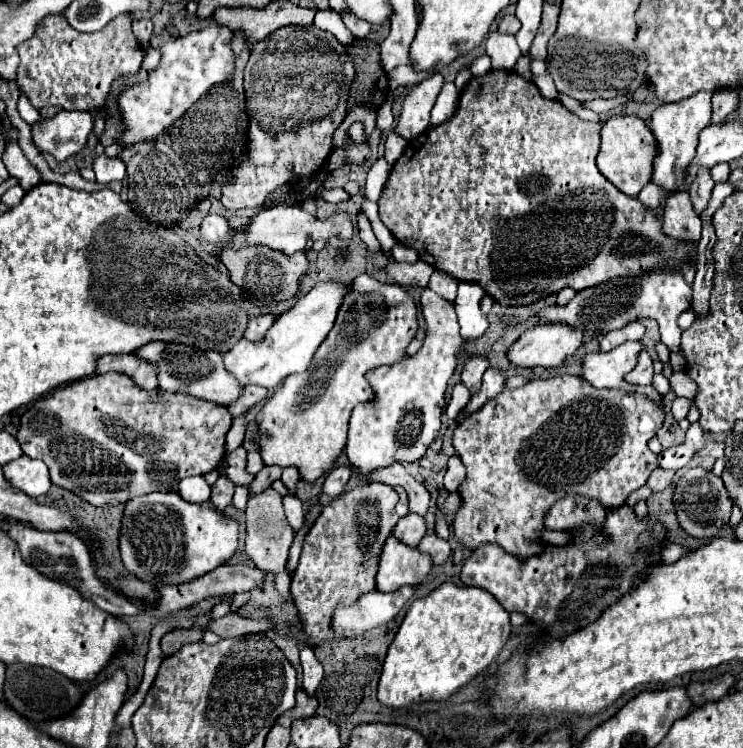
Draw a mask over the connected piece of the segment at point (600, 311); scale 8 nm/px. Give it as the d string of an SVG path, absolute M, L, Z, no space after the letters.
M659 267L645 271L639 277L621 277L609 279L607 283L587 287L577 291L577 295L567 305L547 305L537 313L539 325L561 323L571 329L579 329L589 337L591 333L607 335L609 331L621 329L633 321L655 319L661 327L661 339L669 347L669 351L679 349L681 345L681 329L677 325L677 315L691 305L691 287L683 281L683 275L675 267Z

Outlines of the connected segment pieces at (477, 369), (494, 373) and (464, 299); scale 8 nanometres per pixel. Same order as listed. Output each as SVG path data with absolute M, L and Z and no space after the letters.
M479 357L467 359L465 369L463 369L463 377L461 377L463 383L465 383L465 385L471 385L471 383L481 385L481 373L483 373L487 367L489 367L487 359L479 359Z
M489 369L489 371L485 371L481 391L479 391L477 395L473 395L473 399L465 405L465 409L467 409L469 413L481 409L483 403L485 403L487 399L497 397L497 395L503 391L503 383L505 383L505 377L501 375L501 371L497 371L497 369Z
M467 281L459 283L453 305L455 305L457 317L459 317L461 335L465 335L467 339L481 337L485 333L485 329L489 327L487 317L479 309L479 301L483 299L483 295L485 295L485 291L481 287L477 287L477 283L467 283Z

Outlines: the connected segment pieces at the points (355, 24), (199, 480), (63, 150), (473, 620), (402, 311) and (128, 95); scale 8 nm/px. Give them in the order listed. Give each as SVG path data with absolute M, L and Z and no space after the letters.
M339 13L339 17L341 17L341 21L345 23L345 27L347 27L355 37L359 37L359 39L363 39L363 37L369 33L369 29L371 29L371 23L355 17L353 13Z
M189 477L189 479L183 479L179 483L179 495L183 499L189 499L193 503L203 503L209 499L211 495L211 487L205 483L203 477Z
M59 111L53 119L41 119L41 123L33 127L33 141L43 153L53 153L53 157L57 157L57 161L63 161L85 149L89 133L93 131L93 123L95 123L93 113Z
M443 583L429 595L411 603L393 643L389 645L381 679L379 679L379 701L393 707L405 707L419 701L441 701L451 697L457 689L475 679L503 649L511 637L511 613L481 587L465 587L455 583Z
M367 273L355 277L351 281L349 293L343 297L335 327L331 329L327 339L317 349L317 355L313 357L313 367L309 367L309 371L301 375L291 375L287 379L287 385L277 389L257 414L259 433L255 437L255 443L259 445L263 463L281 467L295 465L301 477L307 481L315 481L319 475L327 473L335 465L335 459L345 447L353 407L373 397L373 391L365 381L365 373L377 365L393 365L403 359L405 349L417 331L415 313L415 301L399 285L379 283Z
M211 25L207 29L163 43L159 67L149 73L149 79L145 83L129 87L119 97L123 109L121 121L127 125L127 131L119 137L117 143L139 143L161 135L213 85L229 81L233 75L233 61L235 61L231 51L231 39L233 33L229 29Z

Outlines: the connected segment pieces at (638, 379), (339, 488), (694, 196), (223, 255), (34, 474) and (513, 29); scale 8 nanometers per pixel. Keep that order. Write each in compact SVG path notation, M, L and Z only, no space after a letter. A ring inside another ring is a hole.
M641 351L637 357L637 365L635 369L625 375L627 383L637 383L637 385L651 385L651 377L653 377L653 361L649 357L647 351Z
M347 465L333 467L327 473L327 477L325 477L325 483L321 487L321 493L329 495L329 497L339 497L345 491L347 481L349 481L349 467Z
M701 171L701 175L693 181L693 187L689 187L689 197L693 203L693 209L697 213L701 213L711 197L711 189L713 189L713 179L709 175L709 171Z
M257 245L257 247L243 247L243 249L225 249L219 253L221 263L227 267L231 281L243 291L243 295L251 303L271 305L295 299L299 293L299 281L309 269L309 261L303 255L281 255L271 247Z
M27 455L3 465L3 475L11 487L27 493L29 497L39 497L51 487L47 465L41 459L31 459Z
M507 15L507 17L503 17L501 19L501 23L499 23L499 31L501 33L509 33L509 35L515 35L517 31L519 31L519 21L515 19L515 15Z

